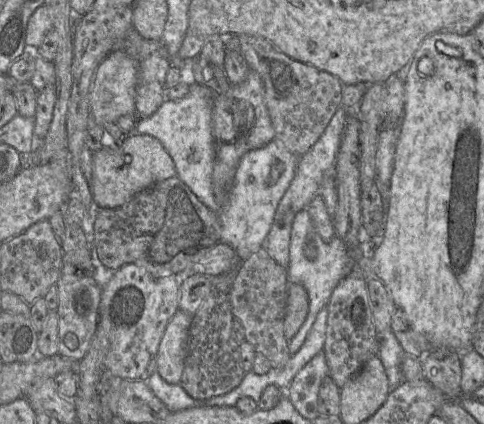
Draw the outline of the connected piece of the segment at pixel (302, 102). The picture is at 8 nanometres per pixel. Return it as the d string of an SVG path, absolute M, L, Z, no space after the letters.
M237 35L238 51L249 68L258 73L265 88L265 104L277 139L297 155L304 156L318 141L341 106L342 83L332 74L296 61L257 36Z

